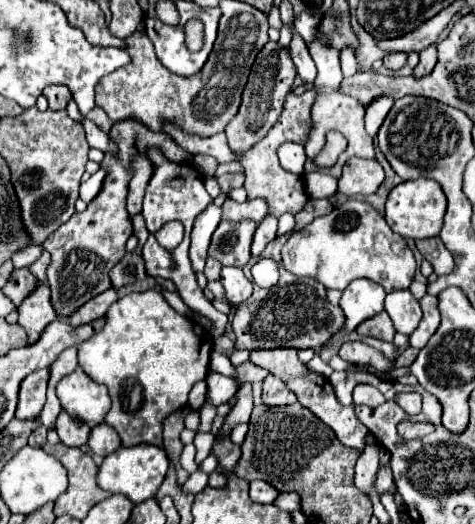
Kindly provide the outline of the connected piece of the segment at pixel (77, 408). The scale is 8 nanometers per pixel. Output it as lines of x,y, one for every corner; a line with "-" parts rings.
80,367
62,377
56,385
62,409
74,419
82,419
88,427
96,427
110,411
110,395
104,385
94,383

